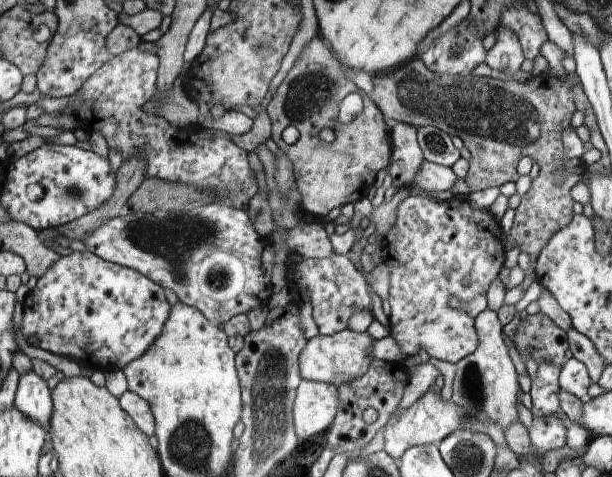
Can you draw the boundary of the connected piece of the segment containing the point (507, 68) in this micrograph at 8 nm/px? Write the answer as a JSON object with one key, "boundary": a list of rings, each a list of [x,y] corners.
{"boundary":[[[503,27],[495,33],[497,41],[488,51],[486,64],[493,70],[515,77],[526,59],[521,41]]]}

